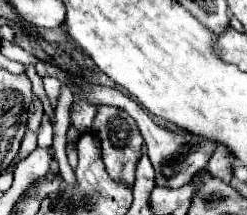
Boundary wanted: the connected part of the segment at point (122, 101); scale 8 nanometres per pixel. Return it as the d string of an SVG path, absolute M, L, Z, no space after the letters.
M37 62L35 64L35 70L37 70L37 74L43 78L45 74L51 74L51 76L57 76L59 80L63 80L65 84L69 84L71 86L71 90L73 90L73 94L77 96L77 98L81 98L81 100L87 100L87 102L91 102L91 104L95 104L95 106L99 106L99 104L111 104L111 106L119 106L121 110L124 110L131 116L131 118L135 119L137 122L137 126L143 134L143 140L145 140L145 146L147 146L147 156L149 156L149 160L151 160L151 164L153 164L153 168L155 168L155 186L167 186L167 188L181 188L181 186L185 186L189 180L191 180L191 174L195 174L195 170L199 170L199 166L207 166L207 162L209 162L209 158L211 158L211 142L203 142L201 138L195 138L195 136L191 136L191 134L173 134L173 132L169 132L169 130L163 130L161 126L157 126L151 118L149 118L149 114L147 114L144 108L141 108L135 100L131 100L129 96L125 96L123 92L119 92L119 90L115 90L115 88L107 88L107 86L101 86L101 84L87 84L85 82L85 88L87 90L79 90L79 86L75 86L75 82L71 82L61 70L55 70L55 66L51 66L51 62L47 62L47 64L41 64L41 62Z

